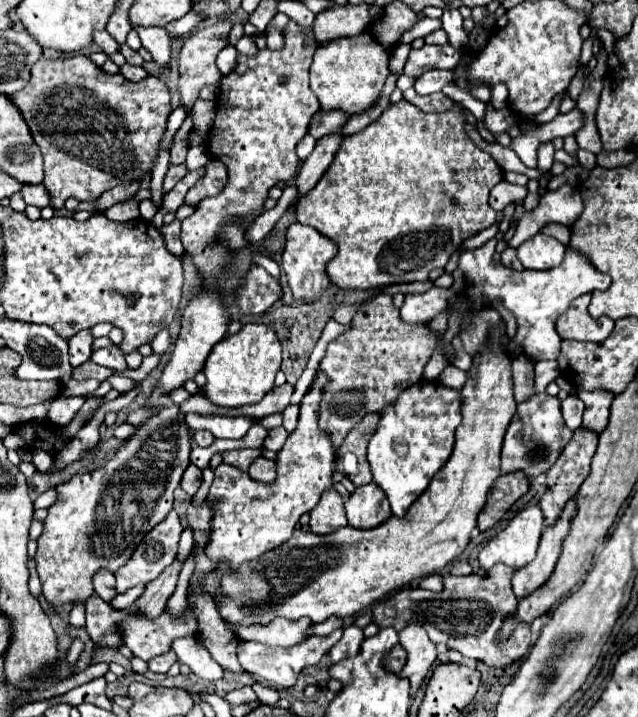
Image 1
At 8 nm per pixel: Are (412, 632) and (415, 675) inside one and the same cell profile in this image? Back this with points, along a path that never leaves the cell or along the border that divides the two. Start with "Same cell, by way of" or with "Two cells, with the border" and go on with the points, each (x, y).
Same cell, by way of (418, 675)

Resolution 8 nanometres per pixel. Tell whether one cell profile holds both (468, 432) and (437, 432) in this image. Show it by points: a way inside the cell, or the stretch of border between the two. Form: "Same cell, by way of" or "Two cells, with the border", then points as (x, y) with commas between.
Two cells, with the border (428, 486), (431, 479), (439, 472), (439, 469), (446, 465), (453, 452), (456, 430), (463, 418), (464, 397), (461, 390)

